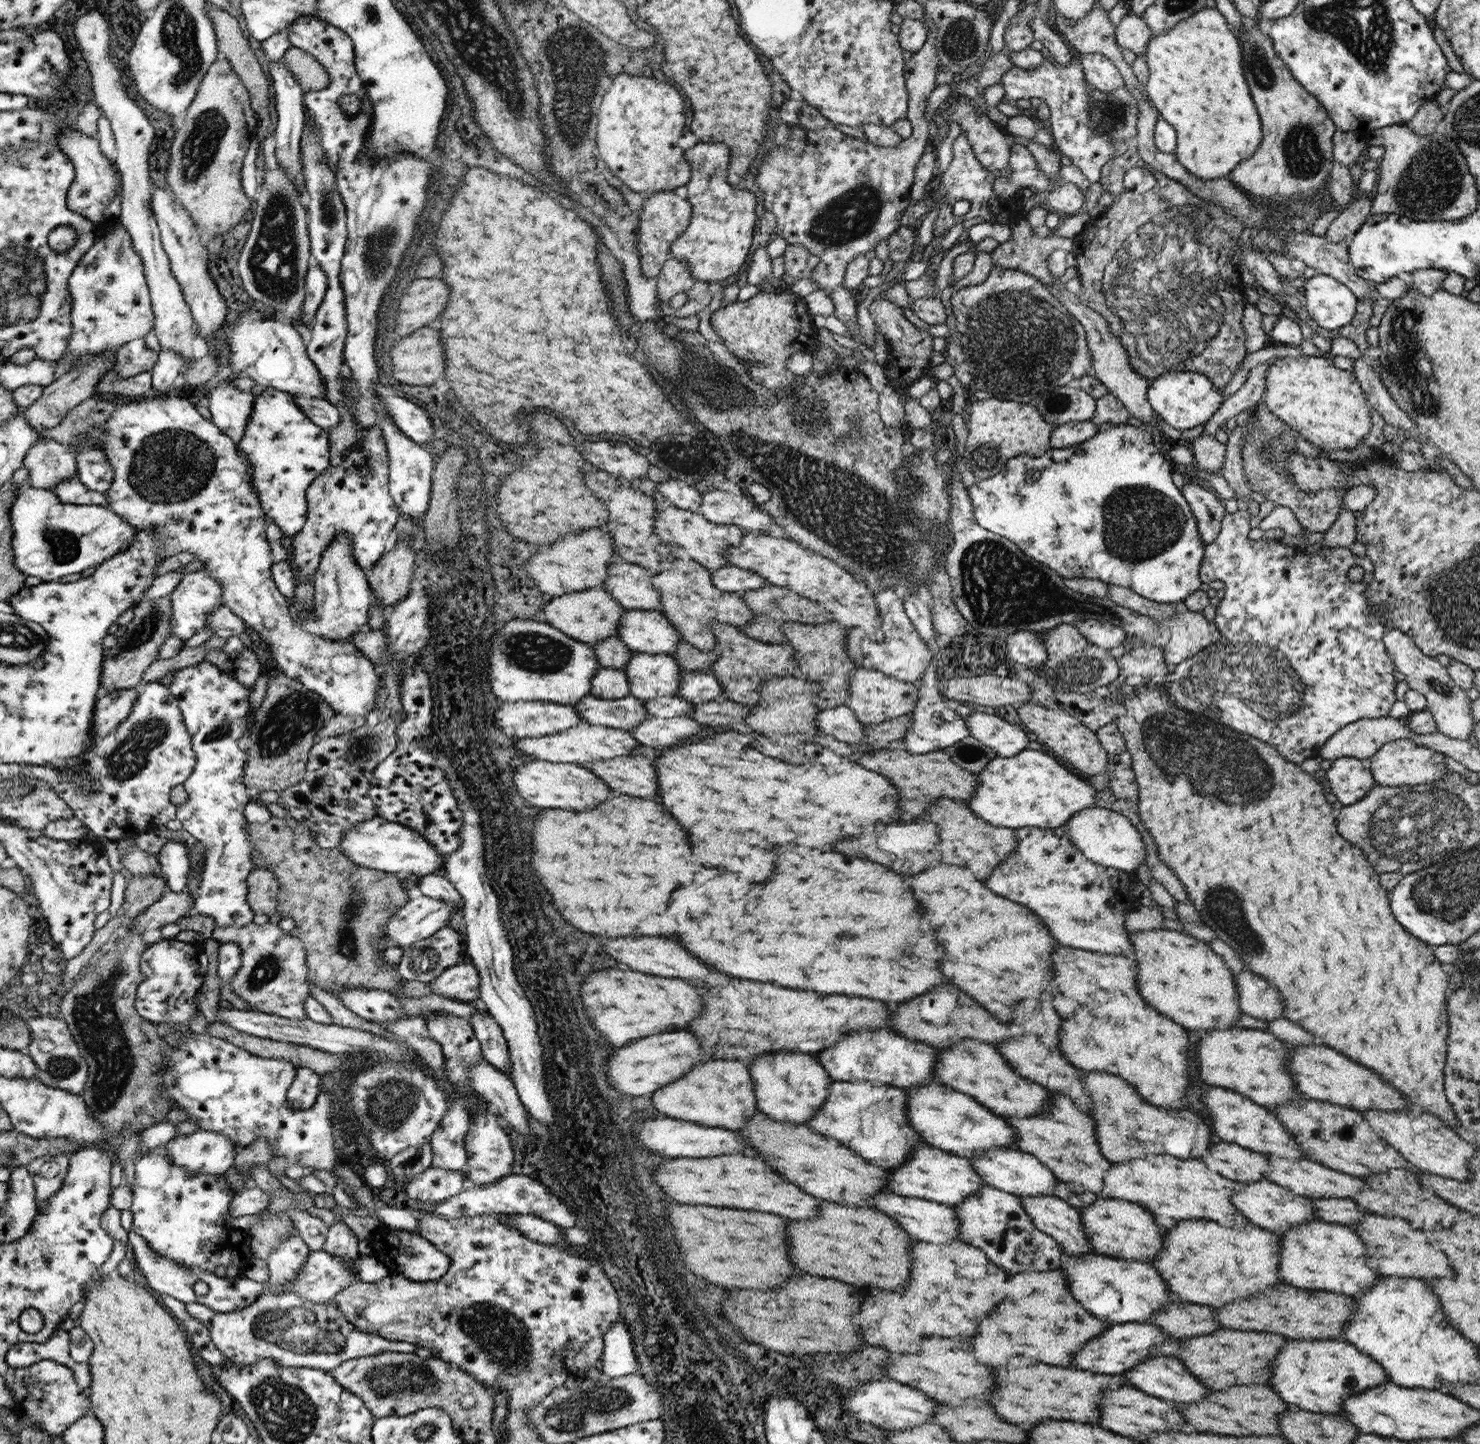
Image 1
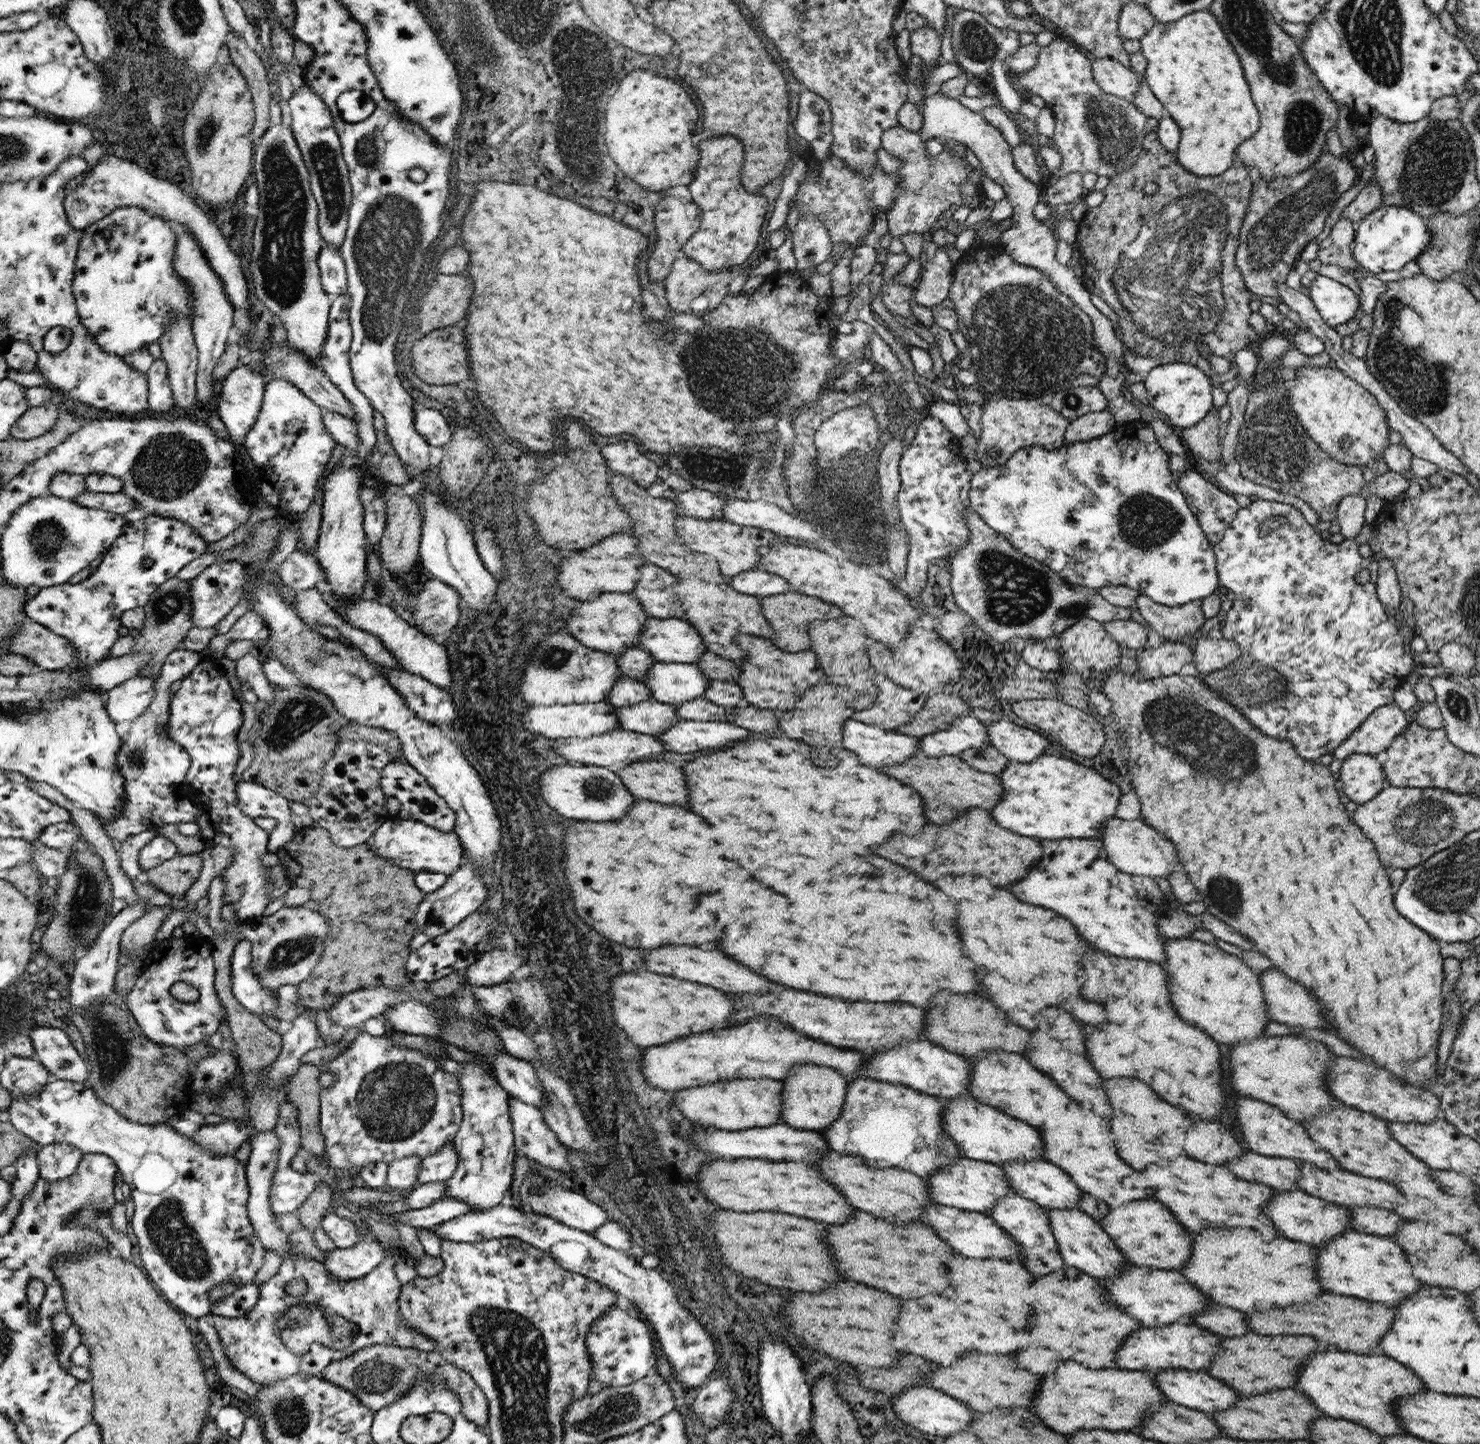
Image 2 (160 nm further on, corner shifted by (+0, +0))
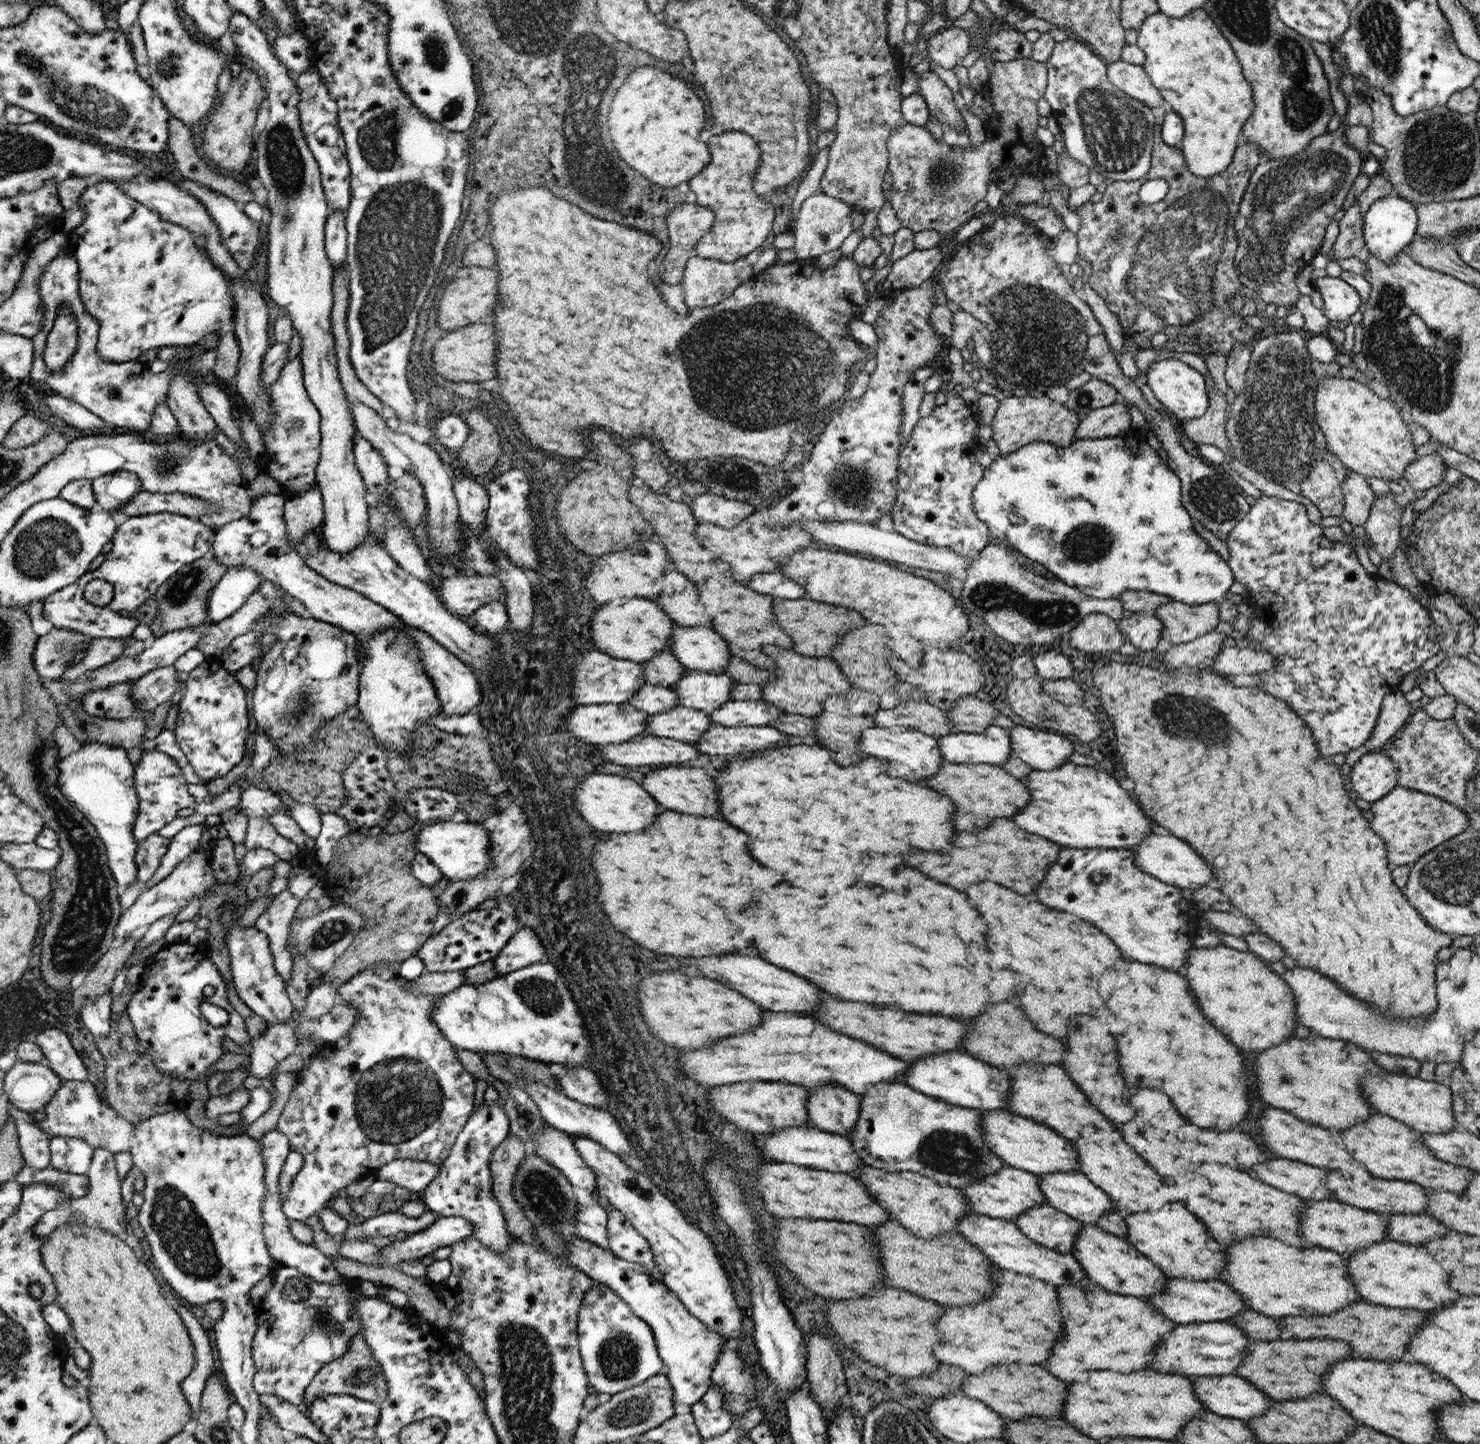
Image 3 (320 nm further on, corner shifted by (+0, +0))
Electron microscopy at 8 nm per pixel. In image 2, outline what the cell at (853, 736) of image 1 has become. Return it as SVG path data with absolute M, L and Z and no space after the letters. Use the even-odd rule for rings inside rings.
M848 719L843 726L841 749L855 752L864 766L878 771L883 766L904 762L916 754L920 737L870 726Z

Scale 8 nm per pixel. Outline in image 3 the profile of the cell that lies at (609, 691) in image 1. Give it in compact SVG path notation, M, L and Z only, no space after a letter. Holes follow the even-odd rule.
M645 683L628 703L650 716L680 705L680 699L671 687Z

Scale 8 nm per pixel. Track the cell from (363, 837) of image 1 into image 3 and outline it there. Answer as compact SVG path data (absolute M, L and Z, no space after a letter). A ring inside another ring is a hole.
M457 818L425 826L417 834L418 853L425 854L430 863L436 865L444 877L451 881L474 880L492 865L490 862L491 832L470 821Z

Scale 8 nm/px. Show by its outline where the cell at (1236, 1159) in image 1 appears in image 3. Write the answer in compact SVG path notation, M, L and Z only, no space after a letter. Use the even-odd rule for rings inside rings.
M1276 1158L1254 1168L1261 1181L1281 1192L1310 1202L1332 1199L1330 1177L1323 1168L1287 1158Z

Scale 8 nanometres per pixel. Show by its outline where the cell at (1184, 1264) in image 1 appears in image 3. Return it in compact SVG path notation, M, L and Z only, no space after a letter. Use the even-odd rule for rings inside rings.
M1254 1238L1254 1240L1242 1240L1234 1246L1230 1246L1228 1250L1228 1264L1225 1264L1225 1268L1221 1270L1221 1276L1219 1276L1219 1281L1226 1283L1229 1287L1232 1287L1237 1293L1242 1295L1242 1298L1247 1304L1247 1308L1252 1309L1253 1311L1260 1312L1260 1314L1265 1314L1266 1316L1281 1318L1282 1316L1316 1316L1316 1314L1332 1314L1340 1308L1346 1308L1355 1302L1361 1300L1360 1294L1354 1292L1352 1288L1352 1280L1348 1276L1348 1264L1344 1260L1345 1255L1339 1255L1333 1250L1320 1250L1320 1248L1308 1248L1308 1250L1298 1250L1294 1246L1288 1246L1280 1240L1274 1240L1274 1238Z

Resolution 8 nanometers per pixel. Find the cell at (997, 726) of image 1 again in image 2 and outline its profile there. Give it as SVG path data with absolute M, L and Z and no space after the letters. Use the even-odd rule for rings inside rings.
M1001 719L992 725L985 725L992 746L1011 761L1029 762L1036 760L1048 750L1050 741L1032 729L1024 728Z

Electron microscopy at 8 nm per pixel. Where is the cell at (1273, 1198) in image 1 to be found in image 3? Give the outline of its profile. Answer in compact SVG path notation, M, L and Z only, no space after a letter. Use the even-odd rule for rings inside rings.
M1327 1199L1322 1201L1308 1202L1307 1207L1303 1208L1302 1216L1302 1238L1306 1242L1312 1242L1314 1246L1328 1248L1339 1255L1360 1252L1377 1242L1387 1239L1386 1215L1377 1213L1373 1210L1362 1210L1361 1208Z

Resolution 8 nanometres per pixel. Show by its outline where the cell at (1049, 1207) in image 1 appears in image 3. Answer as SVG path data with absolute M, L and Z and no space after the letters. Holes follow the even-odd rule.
M1084 1222L1070 1254L1082 1266L1088 1279L1107 1291L1145 1300L1157 1292L1163 1292L1169 1277L1149 1258L1136 1250L1125 1238L1104 1232L1094 1223Z

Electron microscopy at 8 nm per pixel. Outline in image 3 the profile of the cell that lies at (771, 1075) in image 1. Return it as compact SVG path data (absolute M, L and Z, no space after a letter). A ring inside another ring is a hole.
M832 1083L818 1087L814 1091L809 1090L807 1109L810 1117L808 1126L823 1132L838 1133L840 1136L848 1137L852 1133L852 1129L859 1123L862 1101L860 1095Z

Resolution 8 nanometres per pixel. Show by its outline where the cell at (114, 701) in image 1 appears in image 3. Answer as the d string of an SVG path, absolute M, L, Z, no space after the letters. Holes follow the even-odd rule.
M174 665L161 666L144 674L132 687L132 698L139 711L154 711L169 700L178 684L178 671Z

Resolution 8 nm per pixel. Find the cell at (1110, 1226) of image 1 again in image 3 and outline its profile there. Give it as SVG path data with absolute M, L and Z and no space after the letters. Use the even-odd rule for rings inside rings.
M1166 1204L1162 1212L1134 1212L1125 1214L1128 1234L1125 1238L1142 1255L1160 1267L1169 1278L1179 1277L1188 1280L1219 1280L1226 1264L1226 1246L1218 1244L1208 1236L1204 1224L1186 1210L1184 1204Z

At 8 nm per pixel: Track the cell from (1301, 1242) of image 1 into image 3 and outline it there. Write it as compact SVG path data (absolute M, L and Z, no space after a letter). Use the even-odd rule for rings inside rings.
M1390 1239L1377 1242L1360 1252L1353 1252L1348 1260L1350 1274L1356 1284L1361 1300L1388 1306L1388 1308L1416 1308L1416 1310L1436 1310L1460 1298L1460 1294L1448 1288L1448 1276L1444 1268L1438 1268L1438 1262L1428 1254L1426 1248L1410 1246L1408 1243Z

